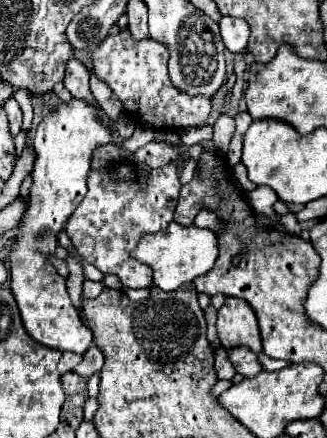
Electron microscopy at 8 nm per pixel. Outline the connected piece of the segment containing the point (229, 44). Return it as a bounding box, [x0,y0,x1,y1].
[219,16,249,54]

